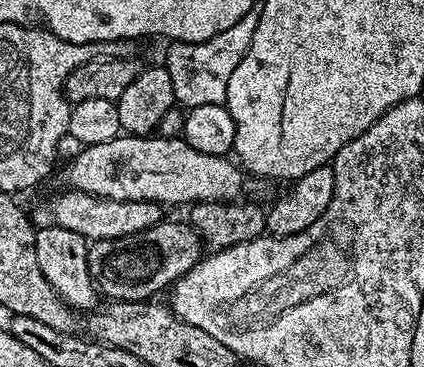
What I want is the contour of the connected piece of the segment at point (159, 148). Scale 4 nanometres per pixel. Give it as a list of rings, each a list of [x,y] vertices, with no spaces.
[[[123,134],[112,138],[112,142],[87,144],[77,157],[69,161],[71,189],[91,192],[94,196],[116,198],[117,200],[151,200],[153,204],[186,204],[193,206],[199,202],[234,202],[242,192],[244,172],[237,163],[225,156],[209,156],[192,150],[185,140],[169,140],[157,134],[149,136],[132,136]]]

